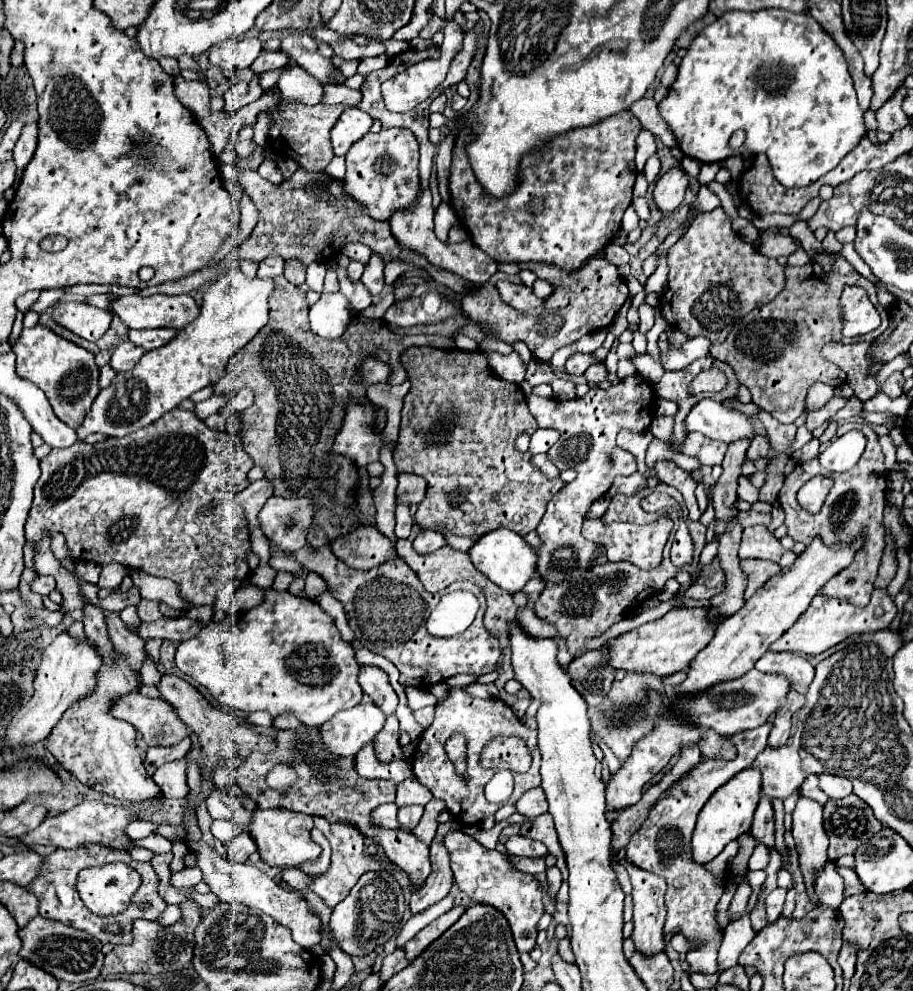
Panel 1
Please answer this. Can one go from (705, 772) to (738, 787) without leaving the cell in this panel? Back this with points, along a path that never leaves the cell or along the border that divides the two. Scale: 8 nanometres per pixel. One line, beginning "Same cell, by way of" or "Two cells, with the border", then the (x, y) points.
Two cells, with the border (691, 853), (691, 836), (696, 826), (698, 813), (706, 804), (706, 801), (721, 786), (725, 786), (727, 782), (730, 782), (734, 775), (752, 766)

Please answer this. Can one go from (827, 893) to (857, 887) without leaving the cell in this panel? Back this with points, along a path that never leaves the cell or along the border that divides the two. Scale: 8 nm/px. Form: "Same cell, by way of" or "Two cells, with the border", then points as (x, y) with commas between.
Two cells, with the border (836, 866), (836, 871), (838, 872), (838, 875), (842, 877), (844, 882), (843, 898)

